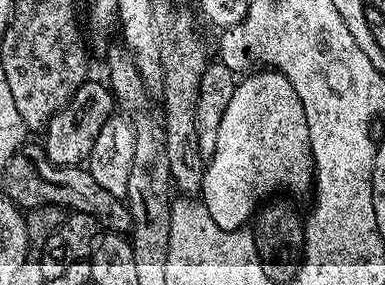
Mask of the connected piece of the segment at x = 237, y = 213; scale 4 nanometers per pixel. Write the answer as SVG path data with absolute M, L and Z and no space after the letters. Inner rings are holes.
M275 71L267 72L256 73L245 81L243 78L237 84L230 103L226 103L226 115L222 115L214 151L206 161L202 204L210 219L214 219L214 223L221 227L243 226L243 221L247 222L261 202L273 196L271 193L275 189L304 189L307 185L309 188L314 181L306 111L302 111L298 91L290 87L290 79Z

